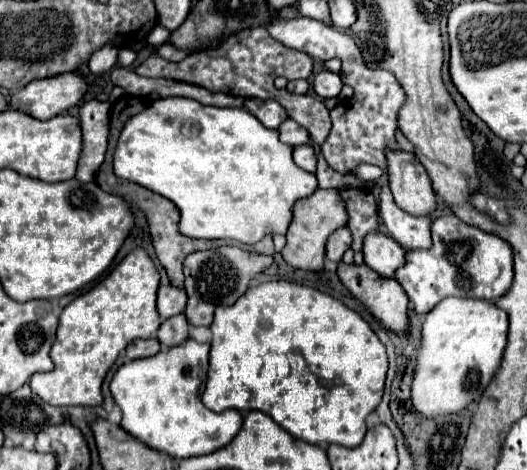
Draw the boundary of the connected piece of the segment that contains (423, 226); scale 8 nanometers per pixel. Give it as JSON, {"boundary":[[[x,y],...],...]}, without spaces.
{"boundary":[[[383,185],[381,189],[381,197],[379,197],[379,215],[385,223],[385,227],[389,229],[391,237],[405,249],[405,251],[413,251],[413,249],[429,249],[431,247],[431,219],[429,217],[413,217],[405,211],[401,211],[387,185]]]}

